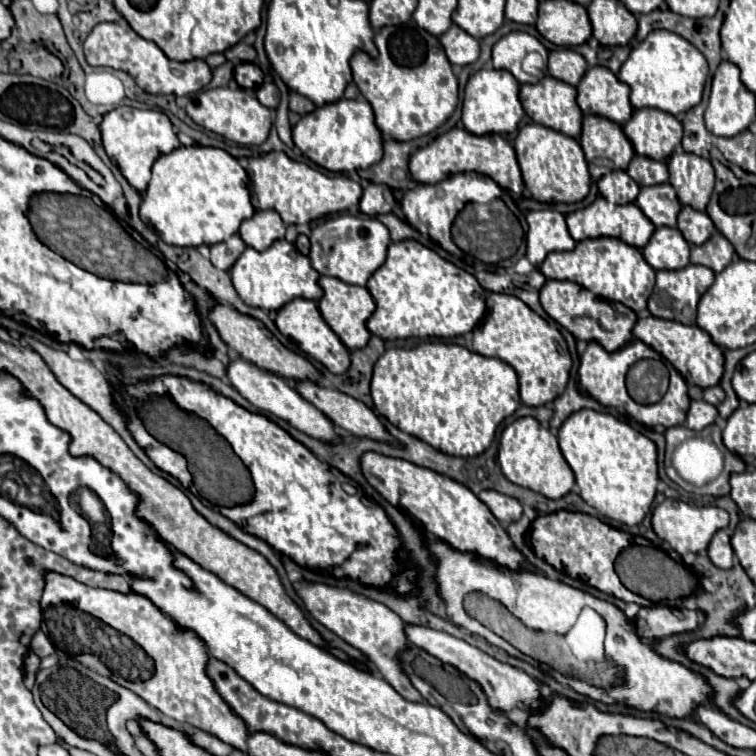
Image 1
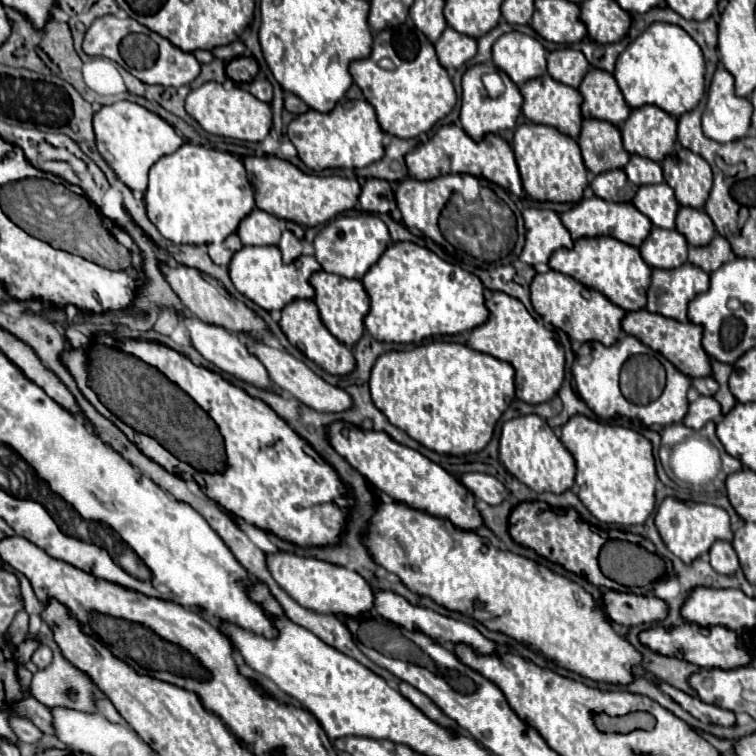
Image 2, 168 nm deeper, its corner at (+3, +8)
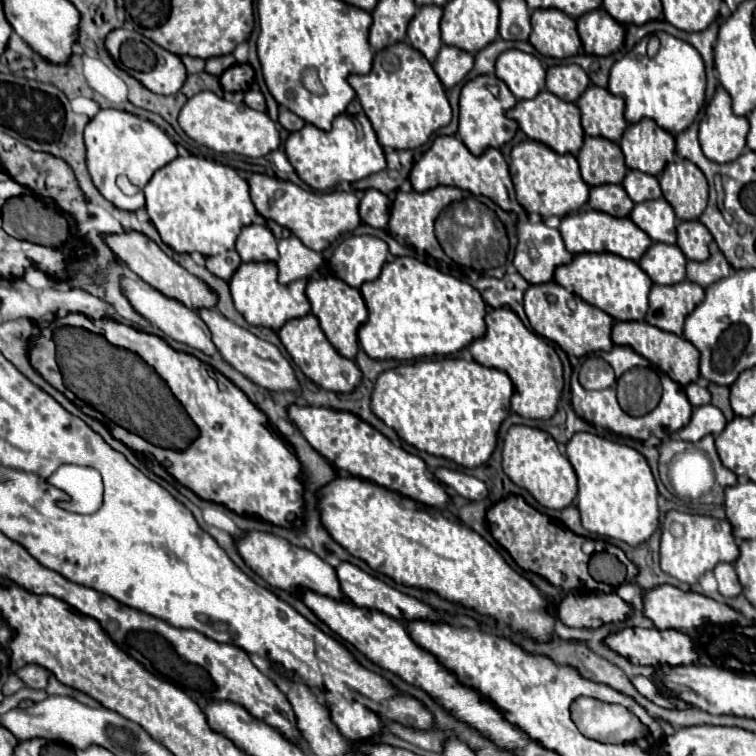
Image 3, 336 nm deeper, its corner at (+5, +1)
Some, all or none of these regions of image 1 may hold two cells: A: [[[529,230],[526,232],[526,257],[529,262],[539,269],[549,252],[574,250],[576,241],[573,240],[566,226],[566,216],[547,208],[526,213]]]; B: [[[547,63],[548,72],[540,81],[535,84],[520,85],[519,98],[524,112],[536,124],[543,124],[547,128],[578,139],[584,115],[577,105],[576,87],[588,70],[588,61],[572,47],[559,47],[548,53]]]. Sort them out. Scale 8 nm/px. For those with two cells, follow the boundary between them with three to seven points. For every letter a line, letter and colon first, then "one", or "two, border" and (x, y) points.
A: one
B: two, border (547, 74), (566, 81), (575, 87)

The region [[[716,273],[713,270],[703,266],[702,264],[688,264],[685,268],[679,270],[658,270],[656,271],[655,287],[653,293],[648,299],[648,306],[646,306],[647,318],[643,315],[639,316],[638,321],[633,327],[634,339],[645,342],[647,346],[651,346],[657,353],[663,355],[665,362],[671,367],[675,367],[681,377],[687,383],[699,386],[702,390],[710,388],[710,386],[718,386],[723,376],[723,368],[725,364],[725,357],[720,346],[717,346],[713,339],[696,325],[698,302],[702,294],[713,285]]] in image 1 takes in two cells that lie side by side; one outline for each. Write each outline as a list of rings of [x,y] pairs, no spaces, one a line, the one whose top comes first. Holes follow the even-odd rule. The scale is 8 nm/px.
[[[688,264],[679,270],[656,271],[655,287],[648,299],[647,314],[666,320],[675,320],[681,324],[696,325],[698,302],[702,294],[713,285],[716,273],[702,264]]]
[[[653,315],[639,316],[633,327],[634,339],[645,342],[657,353],[663,355],[665,362],[675,367],[681,377],[687,383],[699,386],[702,390],[710,386],[718,386],[723,376],[725,357],[720,346],[717,346],[713,339],[697,325],[681,324],[675,320],[657,318]]]

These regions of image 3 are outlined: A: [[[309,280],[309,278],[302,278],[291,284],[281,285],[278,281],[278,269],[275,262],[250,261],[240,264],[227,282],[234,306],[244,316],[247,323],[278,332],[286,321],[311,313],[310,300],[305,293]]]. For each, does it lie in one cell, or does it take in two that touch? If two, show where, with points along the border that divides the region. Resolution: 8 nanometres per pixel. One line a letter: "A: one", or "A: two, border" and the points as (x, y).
A: one

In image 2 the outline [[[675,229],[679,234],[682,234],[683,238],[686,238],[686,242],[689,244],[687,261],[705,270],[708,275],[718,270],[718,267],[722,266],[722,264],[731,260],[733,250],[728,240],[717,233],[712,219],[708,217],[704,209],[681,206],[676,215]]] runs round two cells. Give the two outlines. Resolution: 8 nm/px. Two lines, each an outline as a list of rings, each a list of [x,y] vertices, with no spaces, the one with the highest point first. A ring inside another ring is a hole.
[[[681,206],[675,220],[675,229],[689,246],[706,246],[714,238],[716,227],[704,209]]]
[[[715,233],[714,238],[706,246],[689,246],[687,261],[710,275],[722,264],[729,262],[732,256],[733,250],[728,240],[723,238],[721,234]]]

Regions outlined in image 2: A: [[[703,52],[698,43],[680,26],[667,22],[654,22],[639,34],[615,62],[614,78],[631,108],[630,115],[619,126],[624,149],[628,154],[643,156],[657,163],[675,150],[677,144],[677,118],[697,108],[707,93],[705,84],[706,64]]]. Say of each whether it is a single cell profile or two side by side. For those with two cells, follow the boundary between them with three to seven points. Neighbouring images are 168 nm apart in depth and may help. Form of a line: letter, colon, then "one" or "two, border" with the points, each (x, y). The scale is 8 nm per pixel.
A: two, border (631, 109), (645, 104), (654, 104), (676, 119)

